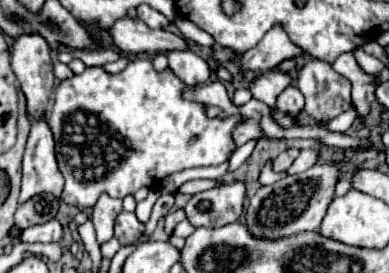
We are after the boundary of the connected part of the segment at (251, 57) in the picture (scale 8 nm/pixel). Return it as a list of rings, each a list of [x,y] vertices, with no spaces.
[[[273,25],[257,47],[249,49],[247,53],[243,53],[239,57],[239,65],[245,71],[265,73],[265,71],[271,71],[277,63],[281,63],[285,59],[291,59],[291,57],[299,57],[303,53],[305,51],[299,49],[289,39],[289,35],[285,33],[283,25]]]

